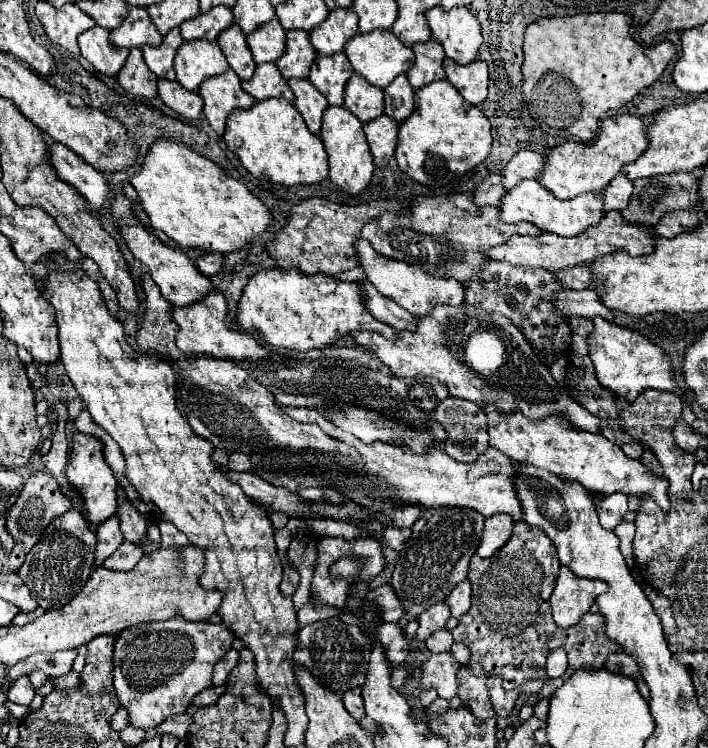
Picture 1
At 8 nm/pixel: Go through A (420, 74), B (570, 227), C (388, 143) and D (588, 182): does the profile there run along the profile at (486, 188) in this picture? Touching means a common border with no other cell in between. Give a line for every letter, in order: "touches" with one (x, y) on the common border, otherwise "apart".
A: apart
B: touches (504, 198)
C: apart
D: apart

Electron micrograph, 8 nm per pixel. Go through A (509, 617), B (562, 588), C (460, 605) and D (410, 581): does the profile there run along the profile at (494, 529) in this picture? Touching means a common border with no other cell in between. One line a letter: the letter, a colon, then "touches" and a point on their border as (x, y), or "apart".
A: touches (500, 548)
B: apart
C: apart
D: touches (481, 535)

